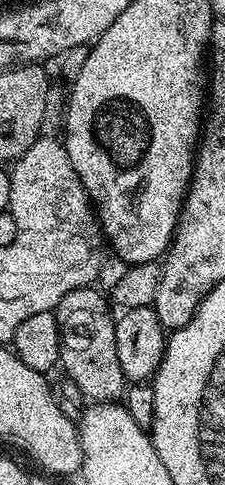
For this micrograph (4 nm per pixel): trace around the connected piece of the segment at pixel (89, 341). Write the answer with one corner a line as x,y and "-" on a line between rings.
91,285
72,289
72,293
58,302
56,314
62,342
60,367
66,370
65,378
74,382
87,400
108,403
123,398
128,380
124,369
120,369
120,356
116,353
115,312
107,296
96,288

